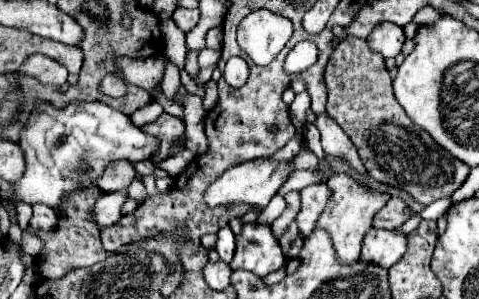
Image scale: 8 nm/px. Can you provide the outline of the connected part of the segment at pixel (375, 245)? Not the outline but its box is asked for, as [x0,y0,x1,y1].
[360,228,406,270]

